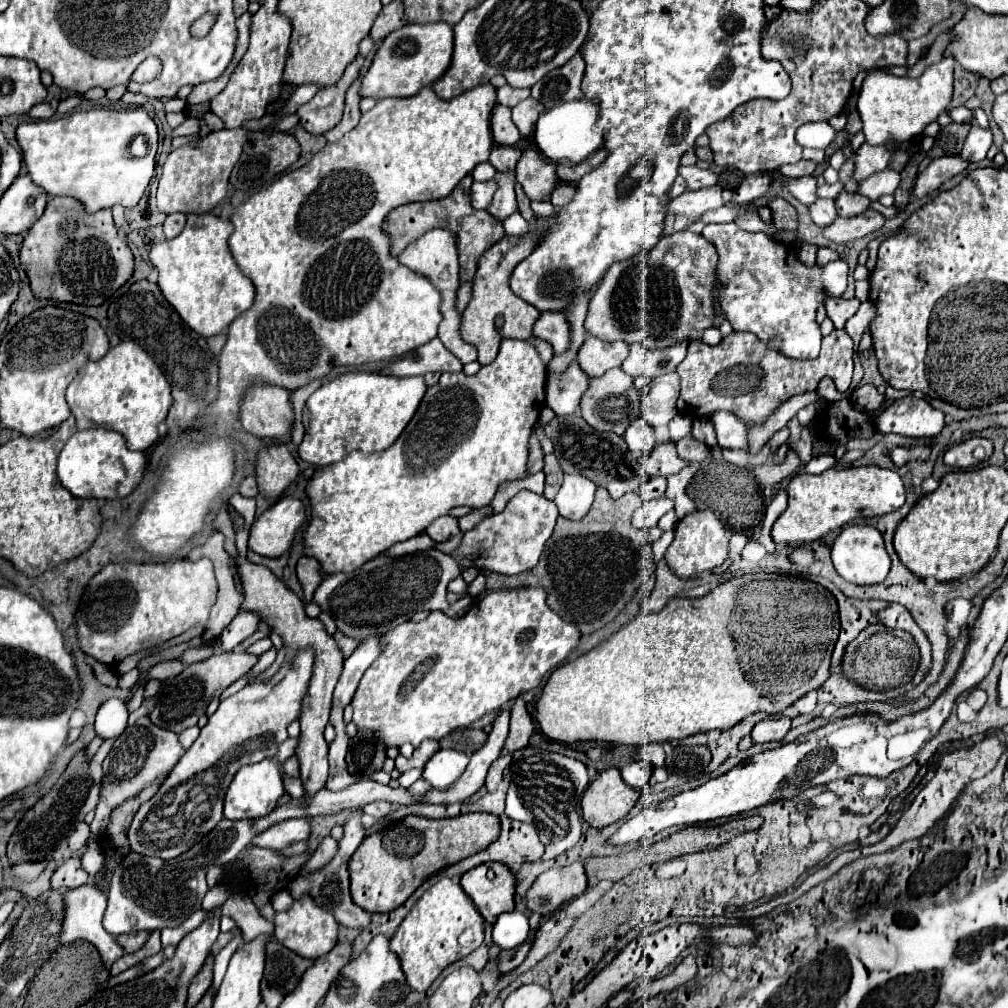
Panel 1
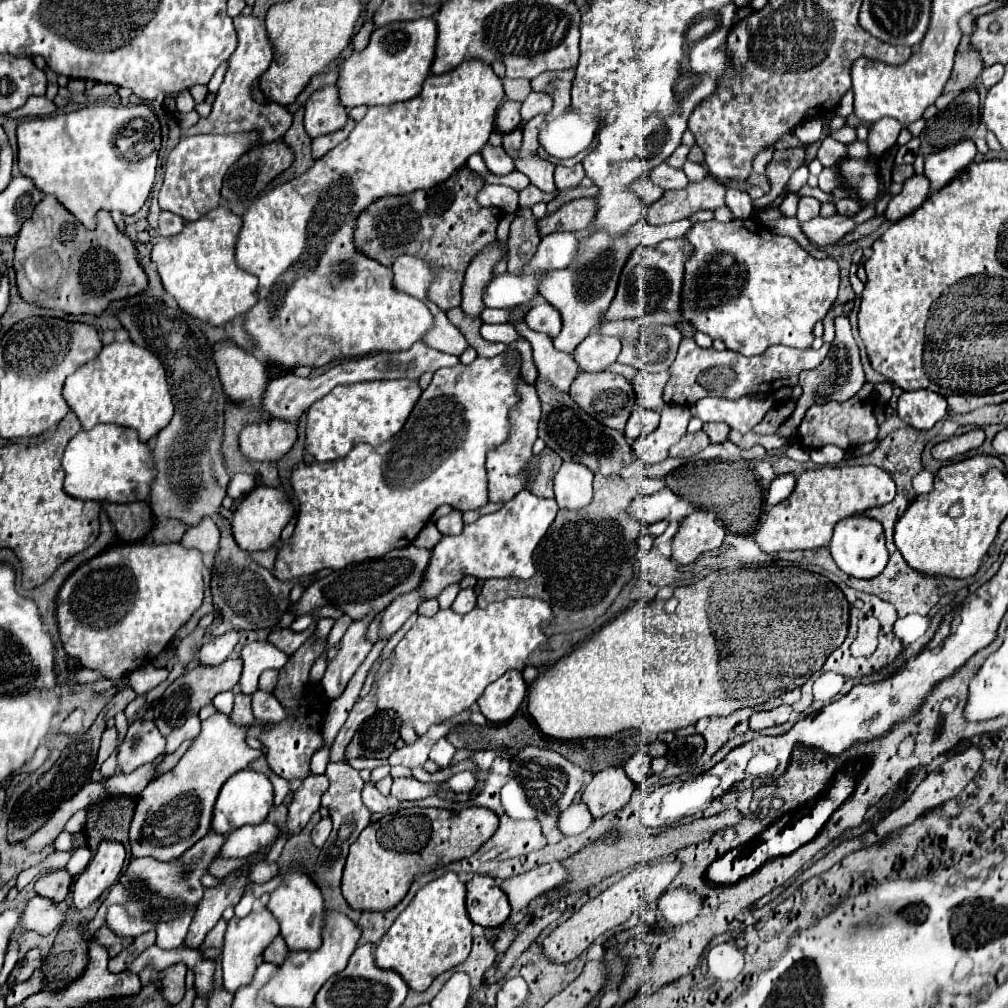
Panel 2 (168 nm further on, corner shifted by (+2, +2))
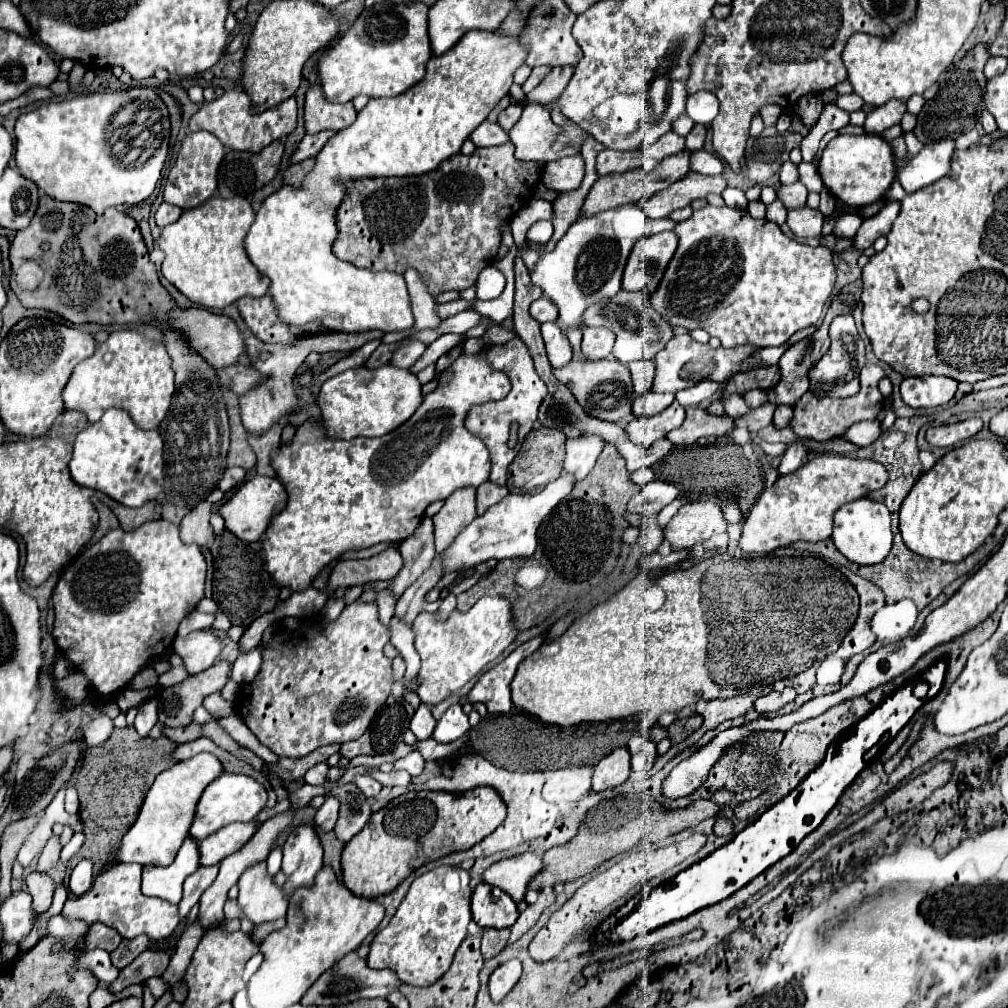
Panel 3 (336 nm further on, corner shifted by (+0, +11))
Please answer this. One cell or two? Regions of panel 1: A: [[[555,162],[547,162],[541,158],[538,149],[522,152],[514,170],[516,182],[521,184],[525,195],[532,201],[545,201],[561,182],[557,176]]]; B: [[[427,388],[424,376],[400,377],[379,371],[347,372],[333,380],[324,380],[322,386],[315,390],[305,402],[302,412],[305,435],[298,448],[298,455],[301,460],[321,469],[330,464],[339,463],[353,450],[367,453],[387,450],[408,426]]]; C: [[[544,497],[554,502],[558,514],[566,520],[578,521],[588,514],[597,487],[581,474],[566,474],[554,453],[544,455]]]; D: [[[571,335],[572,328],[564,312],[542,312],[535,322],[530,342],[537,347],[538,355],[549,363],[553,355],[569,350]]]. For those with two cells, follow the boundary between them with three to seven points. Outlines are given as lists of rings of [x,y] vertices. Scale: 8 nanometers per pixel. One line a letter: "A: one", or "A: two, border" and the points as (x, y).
A: one
B: one
C: two, border (564, 475), (559, 488), (552, 501)
D: two, border (533, 337), (547, 342), (554, 354)

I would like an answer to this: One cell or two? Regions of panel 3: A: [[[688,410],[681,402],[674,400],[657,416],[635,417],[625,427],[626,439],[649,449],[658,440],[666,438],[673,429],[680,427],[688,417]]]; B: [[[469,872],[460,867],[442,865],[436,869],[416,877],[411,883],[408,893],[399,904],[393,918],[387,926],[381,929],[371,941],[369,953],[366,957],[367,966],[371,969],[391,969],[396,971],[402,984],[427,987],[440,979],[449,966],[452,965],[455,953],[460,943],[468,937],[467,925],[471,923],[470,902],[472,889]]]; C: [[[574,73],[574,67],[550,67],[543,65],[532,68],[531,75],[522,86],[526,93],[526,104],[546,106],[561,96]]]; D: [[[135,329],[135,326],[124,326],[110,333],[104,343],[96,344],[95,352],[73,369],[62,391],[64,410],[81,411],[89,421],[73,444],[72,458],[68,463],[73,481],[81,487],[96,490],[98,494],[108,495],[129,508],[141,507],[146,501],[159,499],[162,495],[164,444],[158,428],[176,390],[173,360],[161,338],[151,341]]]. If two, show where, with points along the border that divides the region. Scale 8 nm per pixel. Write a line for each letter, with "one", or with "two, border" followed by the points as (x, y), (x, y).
A: one
B: one
C: two, border (554, 68), (540, 81), (526, 93)
D: two, border (89, 424), (97, 421), (110, 407), (115, 407), (124, 410), (138, 428), (157, 430)

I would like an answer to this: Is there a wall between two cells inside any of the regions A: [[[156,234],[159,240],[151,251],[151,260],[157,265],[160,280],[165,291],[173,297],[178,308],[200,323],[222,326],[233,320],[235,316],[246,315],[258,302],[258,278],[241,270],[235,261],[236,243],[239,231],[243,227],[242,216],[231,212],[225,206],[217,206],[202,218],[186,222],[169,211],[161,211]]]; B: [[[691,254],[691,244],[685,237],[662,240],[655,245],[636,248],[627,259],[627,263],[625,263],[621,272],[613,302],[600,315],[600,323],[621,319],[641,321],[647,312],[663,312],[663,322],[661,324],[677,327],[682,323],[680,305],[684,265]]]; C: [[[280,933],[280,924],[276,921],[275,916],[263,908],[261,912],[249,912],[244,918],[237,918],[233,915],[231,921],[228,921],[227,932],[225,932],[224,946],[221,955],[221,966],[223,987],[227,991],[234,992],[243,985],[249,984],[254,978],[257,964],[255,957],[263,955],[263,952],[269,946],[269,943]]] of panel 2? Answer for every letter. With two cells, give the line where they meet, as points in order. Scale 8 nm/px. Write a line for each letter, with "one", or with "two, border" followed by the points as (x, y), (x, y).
A: two, border (186, 222), (174, 235), (159, 237)
B: one
C: one

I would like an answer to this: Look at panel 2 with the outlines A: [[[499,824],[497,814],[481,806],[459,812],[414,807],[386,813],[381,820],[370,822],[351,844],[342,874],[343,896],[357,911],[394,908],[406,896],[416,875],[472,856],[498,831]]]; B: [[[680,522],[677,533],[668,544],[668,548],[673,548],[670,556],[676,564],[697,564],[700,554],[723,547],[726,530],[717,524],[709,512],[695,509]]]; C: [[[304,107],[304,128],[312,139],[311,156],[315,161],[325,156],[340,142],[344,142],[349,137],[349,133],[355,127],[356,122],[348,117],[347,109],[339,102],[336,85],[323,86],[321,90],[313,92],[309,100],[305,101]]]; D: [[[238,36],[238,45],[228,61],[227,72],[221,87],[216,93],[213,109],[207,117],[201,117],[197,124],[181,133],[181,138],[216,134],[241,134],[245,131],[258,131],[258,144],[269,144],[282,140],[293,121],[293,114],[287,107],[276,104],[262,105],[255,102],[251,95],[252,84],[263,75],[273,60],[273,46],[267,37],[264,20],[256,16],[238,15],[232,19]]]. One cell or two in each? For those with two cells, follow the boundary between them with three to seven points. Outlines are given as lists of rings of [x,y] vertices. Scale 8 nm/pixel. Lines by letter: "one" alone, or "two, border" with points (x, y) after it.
A: one
B: one
C: two, border (349, 118), (338, 130), (324, 133), (312, 139)
D: one

